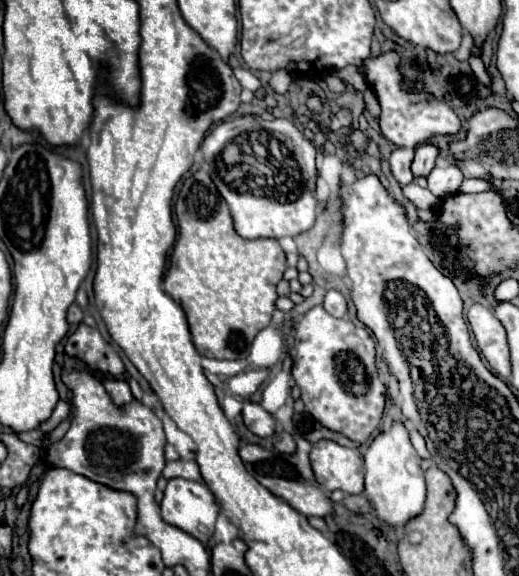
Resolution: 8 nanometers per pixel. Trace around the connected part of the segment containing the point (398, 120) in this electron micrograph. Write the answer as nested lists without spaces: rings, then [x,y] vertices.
[[[388,52],[388,54],[380,54],[378,58],[368,58],[362,64],[362,72],[368,80],[368,84],[374,88],[374,92],[378,94],[378,102],[382,106],[380,112],[380,130],[382,134],[398,144],[398,146],[408,146],[408,148],[416,148],[422,142],[428,142],[432,136],[436,134],[458,134],[460,132],[460,120],[458,116],[442,102],[438,100],[428,100],[428,94],[422,92],[422,86],[416,84],[416,94],[402,90],[400,86],[400,56],[396,52]]]

